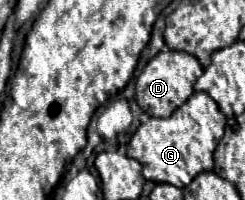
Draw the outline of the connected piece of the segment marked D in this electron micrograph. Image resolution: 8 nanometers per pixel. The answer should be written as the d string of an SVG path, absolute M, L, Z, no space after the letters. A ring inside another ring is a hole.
M162 50L144 66L142 74L136 78L136 102L148 116L166 118L194 94L192 86L200 76L202 76L202 66L192 54Z

